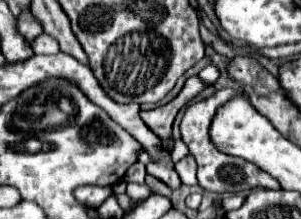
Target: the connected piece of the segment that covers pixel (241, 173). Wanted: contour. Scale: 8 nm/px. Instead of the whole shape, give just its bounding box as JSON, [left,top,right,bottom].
[181,88,281,194]

